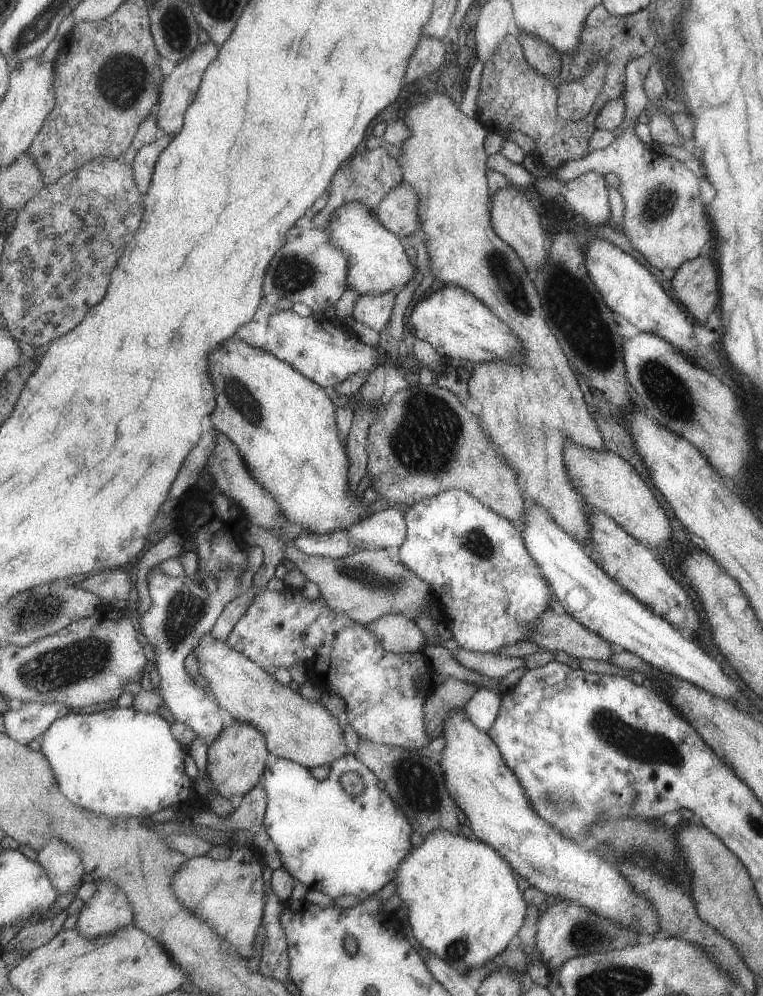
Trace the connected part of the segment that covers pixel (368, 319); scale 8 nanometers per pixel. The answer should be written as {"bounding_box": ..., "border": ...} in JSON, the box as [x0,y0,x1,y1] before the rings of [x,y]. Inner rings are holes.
{"bounding_box":[353,292,397,334],"border":[[[397,292],[383,294],[383,296],[361,296],[355,302],[353,316],[359,322],[363,322],[369,328],[383,334],[383,330],[387,330],[391,326],[391,314],[393,314],[395,298],[397,298]]]}

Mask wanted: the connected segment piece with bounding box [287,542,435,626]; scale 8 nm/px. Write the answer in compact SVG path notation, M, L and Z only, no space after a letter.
M293 542L287 544L287 558L303 570L309 582L317 584L321 590L321 598L327 602L327 606L337 614L337 616L349 616L355 622L367 626L383 616L393 614L409 614L411 620L417 620L425 606L433 602L431 586L417 576L407 564L403 562L393 562L387 550L375 548L375 550L361 550L353 556L335 560L327 556L309 556L295 548Z

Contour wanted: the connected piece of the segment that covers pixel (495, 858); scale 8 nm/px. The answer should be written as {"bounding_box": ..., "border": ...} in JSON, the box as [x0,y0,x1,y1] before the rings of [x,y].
{"bounding_box":[393,830,529,974],"border":[[[435,830],[419,848],[413,848],[405,862],[401,862],[393,882],[403,908],[407,908],[407,920],[419,944],[443,958],[459,974],[467,974],[503,954],[523,926],[529,902],[525,892],[521,892],[517,878],[519,876],[511,862],[505,860],[505,856],[491,844],[481,842],[479,838],[465,838],[463,834],[455,834],[451,830]]]}

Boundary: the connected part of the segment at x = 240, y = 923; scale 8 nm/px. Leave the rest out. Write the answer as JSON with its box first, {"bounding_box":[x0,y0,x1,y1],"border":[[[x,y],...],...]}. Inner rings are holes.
{"bounding_box":[173,846,265,960],"border":[[[233,846],[233,852],[227,860],[215,860],[211,856],[191,858],[187,860],[181,870],[173,878],[173,890],[179,898],[179,902],[189,908],[193,914],[197,914],[201,920],[209,922],[223,938],[227,938],[237,950],[247,956],[247,960],[253,956],[253,942],[257,928],[265,922],[265,850],[259,846]]]}

